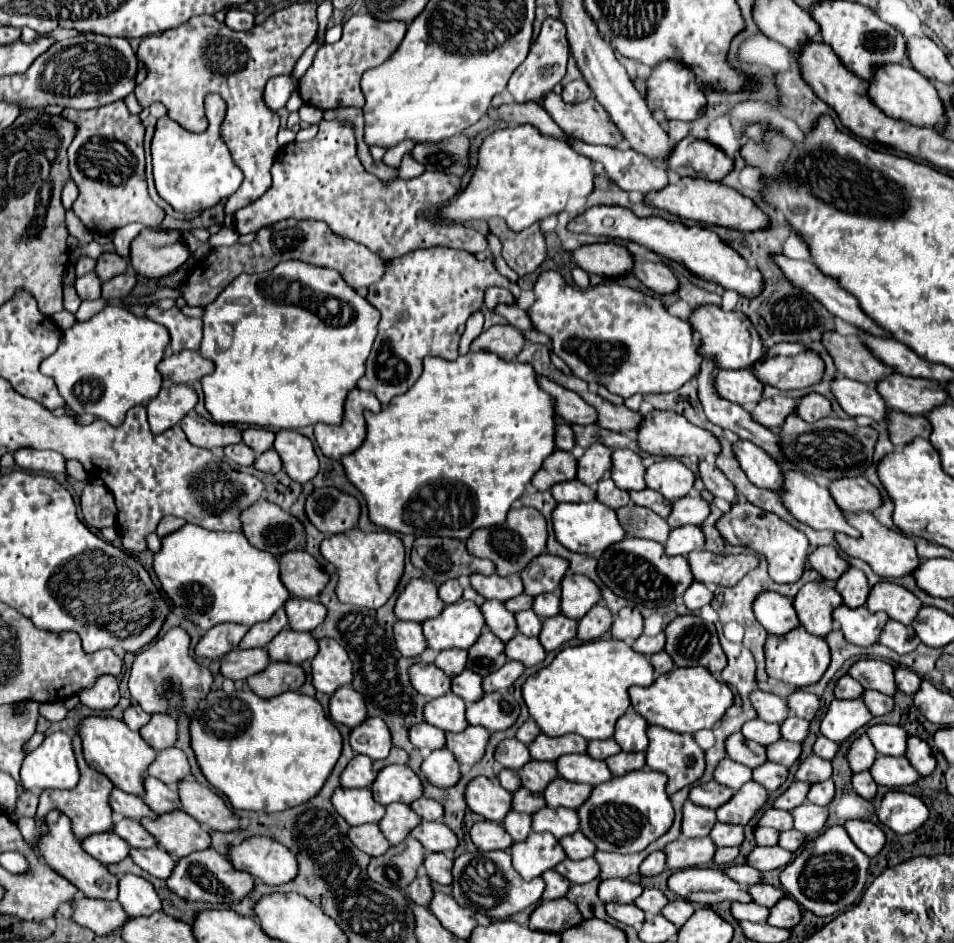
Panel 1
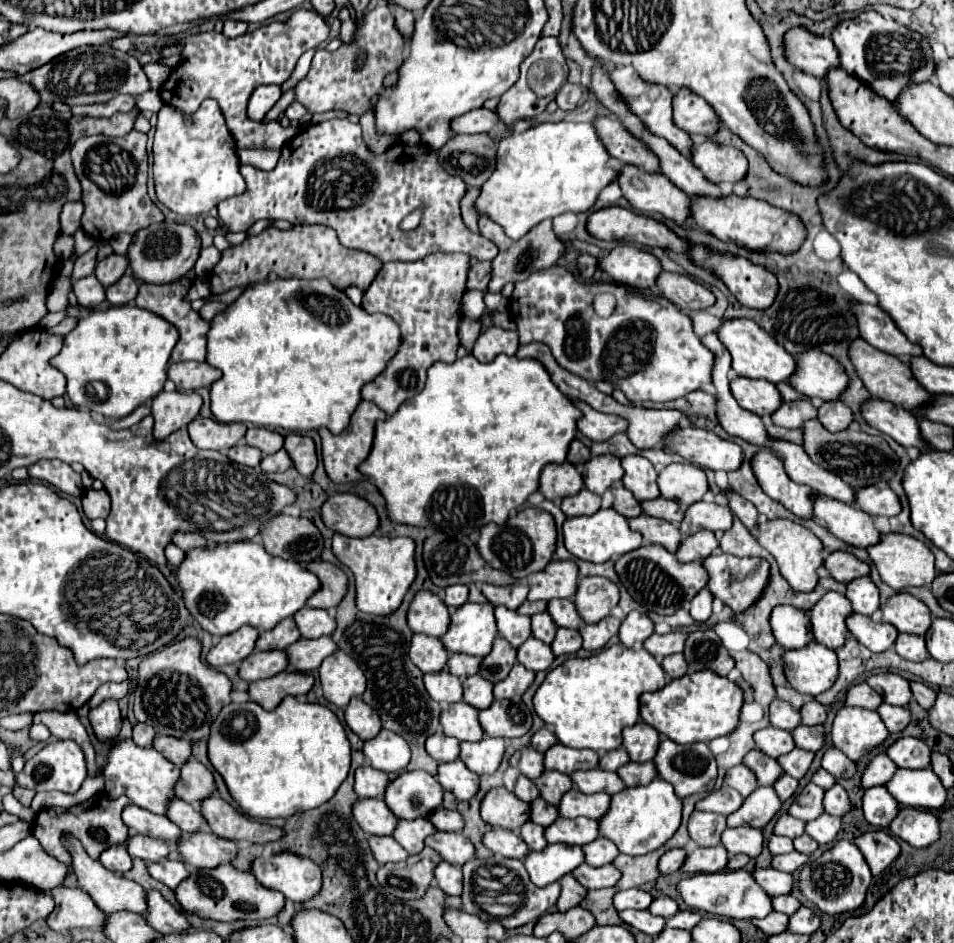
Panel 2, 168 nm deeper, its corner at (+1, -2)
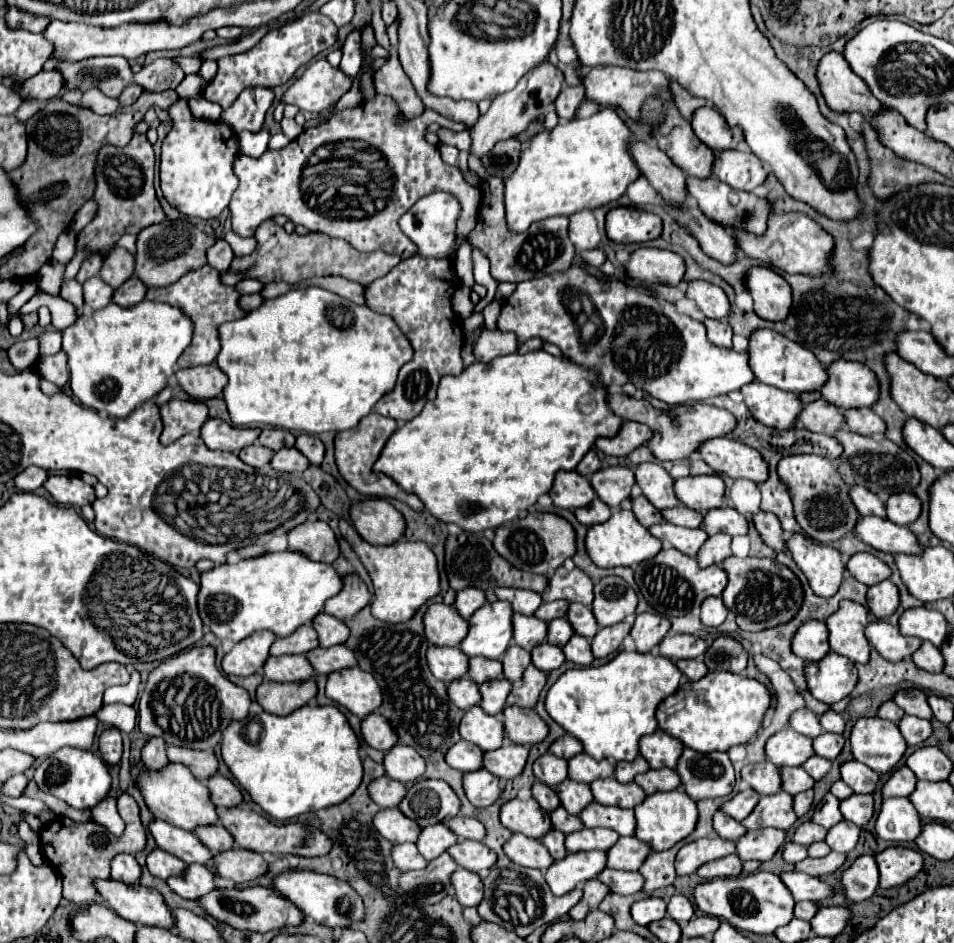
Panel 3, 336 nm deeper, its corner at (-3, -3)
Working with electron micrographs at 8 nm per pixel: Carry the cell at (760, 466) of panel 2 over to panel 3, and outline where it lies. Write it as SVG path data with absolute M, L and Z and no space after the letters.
M790 455L790 457L784 457L780 461L778 475L788 485L790 497L792 497L792 503L794 503L794 517L796 517L798 525L802 527L802 531L810 539L814 539L818 543L834 543L834 541L838 541L838 539L842 539L842 537L846 537L848 533L854 531L860 513L856 513L856 505L852 503L852 499L848 499L850 487L838 475L836 463L832 459L818 457L818 455Z

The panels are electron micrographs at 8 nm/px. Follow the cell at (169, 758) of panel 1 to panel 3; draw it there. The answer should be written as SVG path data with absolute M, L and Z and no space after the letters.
M214 775L206 781L210 793L212 793L212 801L216 807L220 809L230 809L230 807L236 807L236 805L242 805L244 801L244 795L242 791L226 777L222 775Z

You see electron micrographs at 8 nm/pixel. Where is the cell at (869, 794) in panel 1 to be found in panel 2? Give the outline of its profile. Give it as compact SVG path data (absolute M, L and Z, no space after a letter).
M872 786L868 790L864 790L862 796L862 808L864 808L864 816L872 826L884 828L890 824L890 820L896 816L896 808L898 802L888 794L888 790L884 786Z

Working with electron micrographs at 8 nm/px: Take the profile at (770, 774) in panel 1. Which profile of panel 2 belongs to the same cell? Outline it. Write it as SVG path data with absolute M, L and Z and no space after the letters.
M782 774L782 776L774 782L774 790L776 790L776 794L778 794L778 798L780 798L782 802L788 800L788 798L796 792L796 788L798 788L798 780L792 778L792 776L788 776L788 774Z

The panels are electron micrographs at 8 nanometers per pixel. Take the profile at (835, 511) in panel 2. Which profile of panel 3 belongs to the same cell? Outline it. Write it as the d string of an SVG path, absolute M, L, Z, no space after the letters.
M860 517L856 525L856 533L862 537L864 543L878 551L886 553L904 553L904 555L920 555L924 547L918 545L916 535L902 525L896 525L888 519L880 517Z

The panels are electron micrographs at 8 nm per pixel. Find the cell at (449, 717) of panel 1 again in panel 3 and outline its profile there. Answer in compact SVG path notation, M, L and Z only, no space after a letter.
M472 707L464 713L460 723L462 739L478 745L482 751L494 751L504 745L506 731L502 717L492 717L482 711L482 707Z

